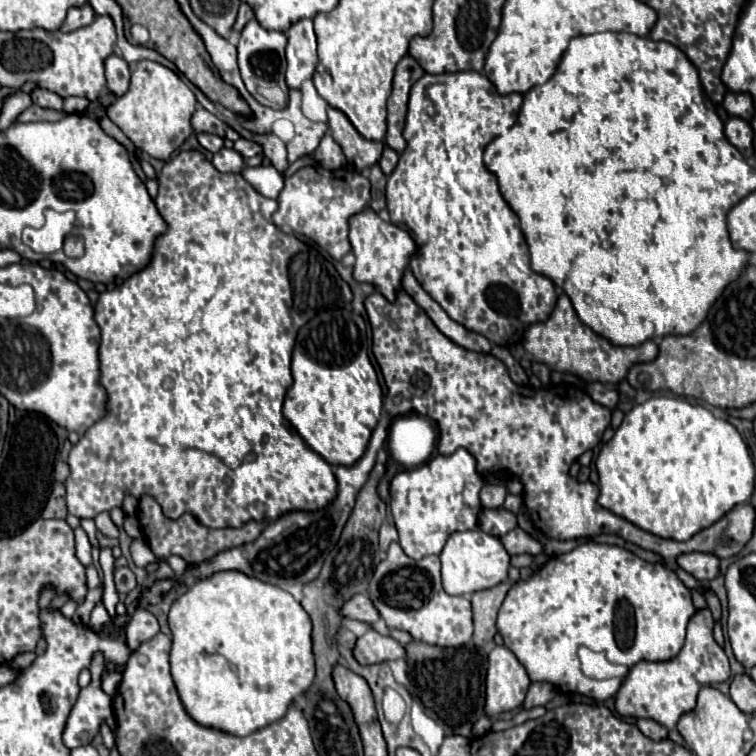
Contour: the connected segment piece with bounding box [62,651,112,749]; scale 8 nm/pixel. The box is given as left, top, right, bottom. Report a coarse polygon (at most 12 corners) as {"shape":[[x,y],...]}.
{"shape":[[94,653],[92,683],[80,689],[62,733],[68,749],[92,743],[112,715]]}

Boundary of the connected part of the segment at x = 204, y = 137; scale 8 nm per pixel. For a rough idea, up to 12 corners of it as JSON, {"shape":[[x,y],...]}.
{"shape":[[212,133],[198,135],[198,141],[210,153],[220,151],[224,139]]}

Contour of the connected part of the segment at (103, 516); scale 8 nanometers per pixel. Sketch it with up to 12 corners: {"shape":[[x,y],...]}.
{"shape":[[106,511],[98,513],[94,521],[98,531],[108,537],[120,535]]}

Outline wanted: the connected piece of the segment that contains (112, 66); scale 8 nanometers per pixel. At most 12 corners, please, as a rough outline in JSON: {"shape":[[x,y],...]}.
{"shape":[[110,55],[104,61],[108,89],[124,95],[130,85],[128,63]]}

